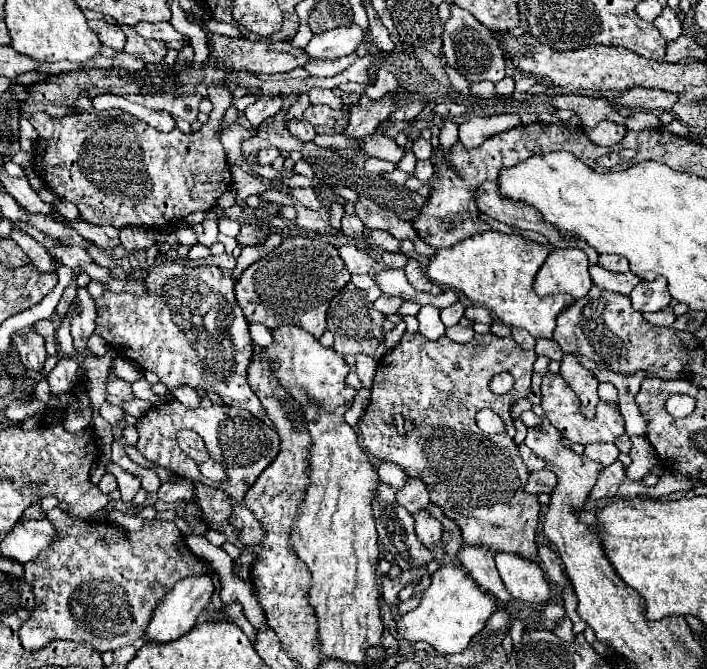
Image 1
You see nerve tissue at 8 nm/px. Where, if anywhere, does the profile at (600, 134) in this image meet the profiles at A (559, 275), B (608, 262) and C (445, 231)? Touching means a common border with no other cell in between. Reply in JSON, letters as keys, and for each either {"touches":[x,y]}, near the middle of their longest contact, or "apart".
{"A":"apart","B":"apart","C":{"touches":[592,141]}}

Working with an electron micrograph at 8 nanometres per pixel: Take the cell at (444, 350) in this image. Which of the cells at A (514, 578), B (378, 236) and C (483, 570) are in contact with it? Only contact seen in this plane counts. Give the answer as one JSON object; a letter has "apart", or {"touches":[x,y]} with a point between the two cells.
{"A":{"touches":[517,555]},"B":"apart","C":{"touches":[479,546]}}

